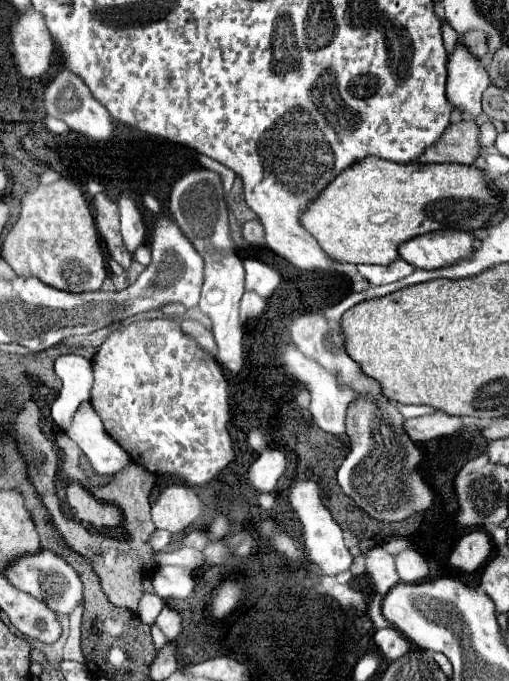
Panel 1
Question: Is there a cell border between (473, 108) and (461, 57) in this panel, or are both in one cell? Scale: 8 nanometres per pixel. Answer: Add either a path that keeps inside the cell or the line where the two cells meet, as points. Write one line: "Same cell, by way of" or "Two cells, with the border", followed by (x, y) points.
Same cell, by way of (470, 105), (470, 86)

